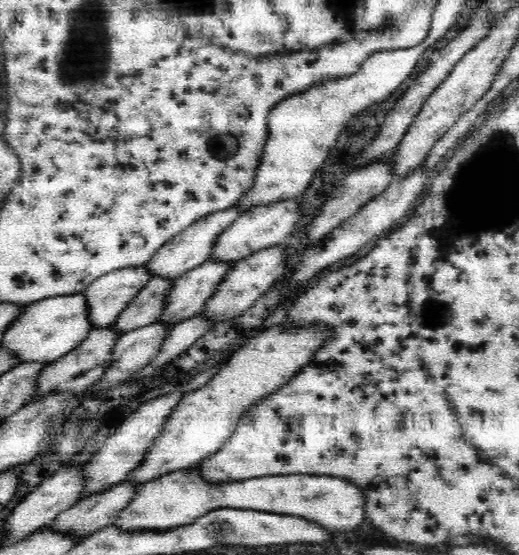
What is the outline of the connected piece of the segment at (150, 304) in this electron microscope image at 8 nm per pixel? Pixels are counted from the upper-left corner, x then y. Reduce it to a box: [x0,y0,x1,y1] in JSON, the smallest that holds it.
[111,276,174,334]

